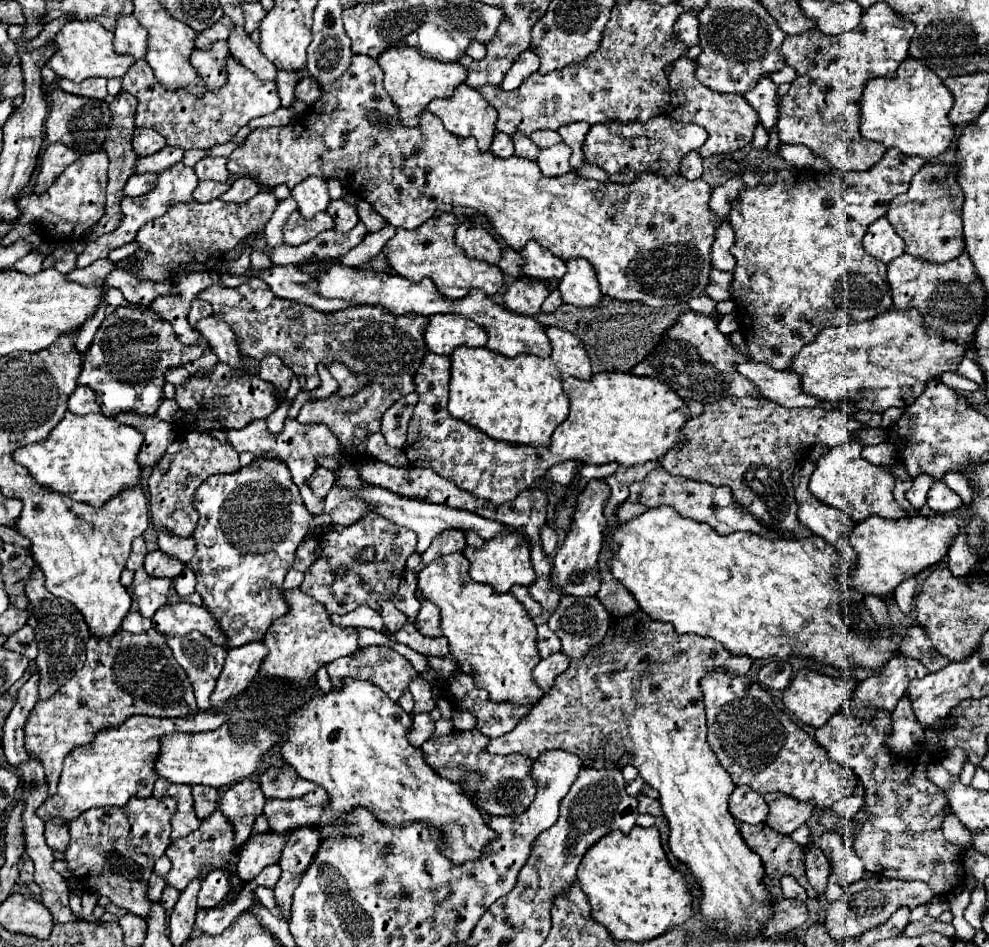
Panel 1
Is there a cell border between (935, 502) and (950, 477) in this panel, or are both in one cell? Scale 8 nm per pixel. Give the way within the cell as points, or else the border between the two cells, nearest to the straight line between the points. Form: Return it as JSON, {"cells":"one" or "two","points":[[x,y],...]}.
{"cells":"two","points":[[941,479],[952,490],[954,490],[956,494],[959,494],[960,498],[963,500],[964,505]]}

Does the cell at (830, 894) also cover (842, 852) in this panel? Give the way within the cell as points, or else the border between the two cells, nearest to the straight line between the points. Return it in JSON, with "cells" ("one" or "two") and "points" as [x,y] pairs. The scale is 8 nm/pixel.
{"cells":"two","points":[[832,863],[837,871],[839,883],[841,883],[841,886],[843,888],[846,888],[848,890]]}

